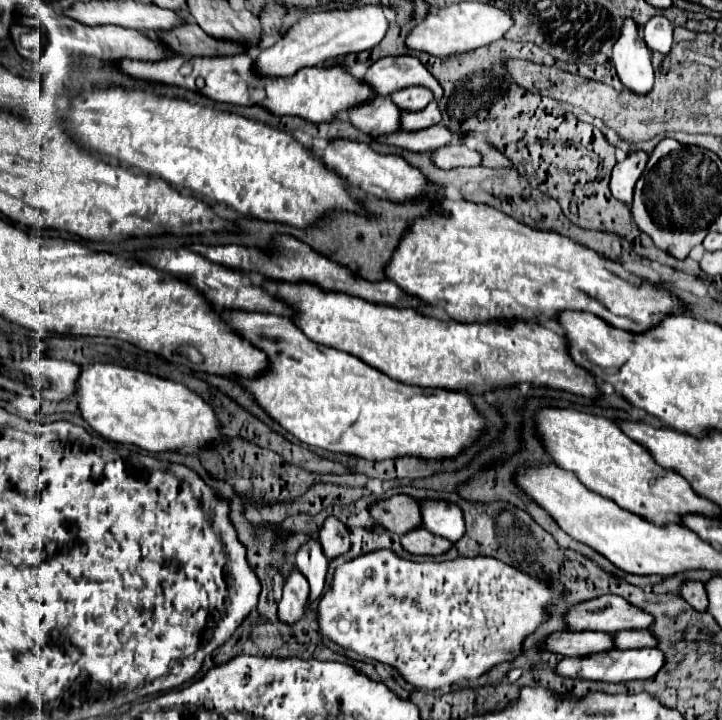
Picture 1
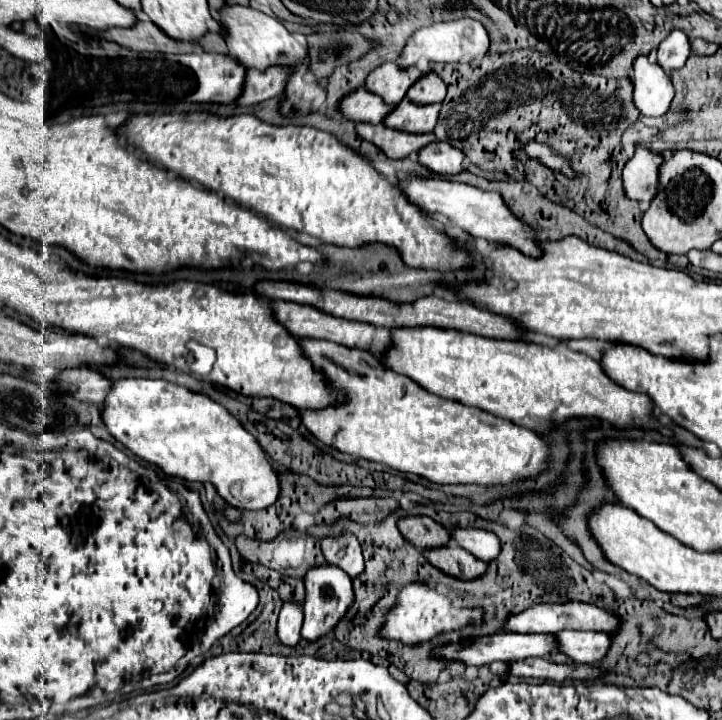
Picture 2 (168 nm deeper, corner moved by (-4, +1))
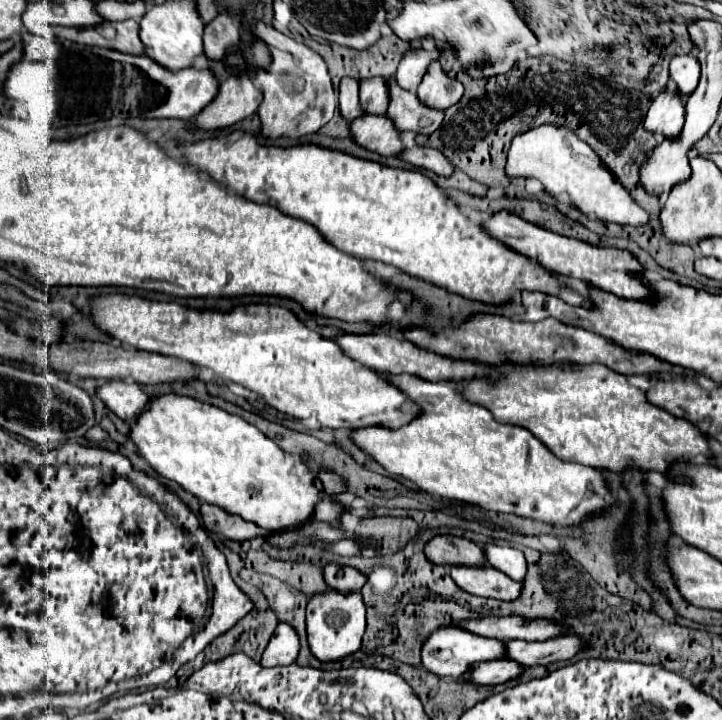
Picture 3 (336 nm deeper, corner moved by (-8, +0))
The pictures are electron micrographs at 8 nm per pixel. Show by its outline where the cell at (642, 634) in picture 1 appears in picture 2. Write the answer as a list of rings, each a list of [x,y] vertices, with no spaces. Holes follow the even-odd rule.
[[[563,631],[557,633],[559,651],[577,663],[599,663],[611,649],[611,633],[597,631]]]

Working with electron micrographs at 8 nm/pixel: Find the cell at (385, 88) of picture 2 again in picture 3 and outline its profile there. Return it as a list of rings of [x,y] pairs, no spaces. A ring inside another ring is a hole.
[[[363,78],[359,80],[359,102],[365,114],[385,114],[389,94],[385,78]]]

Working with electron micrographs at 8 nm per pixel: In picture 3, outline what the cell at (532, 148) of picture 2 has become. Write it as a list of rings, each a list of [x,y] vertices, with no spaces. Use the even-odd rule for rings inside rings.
[[[543,124],[517,134],[507,152],[505,172],[509,178],[537,178],[543,182],[545,192],[551,196],[567,194],[569,202],[579,208],[585,216],[595,216],[601,222],[645,226],[649,224],[649,214],[643,210],[631,194],[617,182],[611,170],[595,154],[595,150],[583,142],[573,130],[555,124]]]

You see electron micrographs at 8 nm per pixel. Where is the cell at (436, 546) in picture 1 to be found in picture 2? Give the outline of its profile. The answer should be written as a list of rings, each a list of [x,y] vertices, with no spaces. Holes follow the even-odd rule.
[[[443,545],[443,547],[435,547],[435,549],[425,549],[423,551],[425,559],[439,567],[441,571],[461,577],[461,579],[473,579],[483,575],[485,569],[485,561],[477,559],[475,555],[471,555],[469,551],[465,551],[463,547],[457,545]]]

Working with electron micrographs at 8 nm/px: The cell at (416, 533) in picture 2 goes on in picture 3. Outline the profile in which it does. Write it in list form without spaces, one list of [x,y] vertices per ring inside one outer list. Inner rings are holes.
[[[435,536],[425,546],[425,556],[441,566],[485,566],[485,552],[475,542],[455,536]]]

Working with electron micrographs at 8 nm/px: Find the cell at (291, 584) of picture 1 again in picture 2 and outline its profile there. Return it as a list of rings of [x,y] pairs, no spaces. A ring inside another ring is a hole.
[[[285,601],[279,613],[277,635],[285,645],[297,645],[301,639],[301,621],[303,621],[303,605],[299,601]]]

